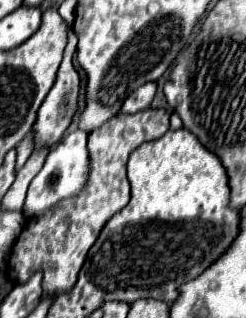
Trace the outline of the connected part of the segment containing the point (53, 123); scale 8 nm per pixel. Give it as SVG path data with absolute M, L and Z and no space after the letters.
M71 34L69 38L69 44L65 48L65 56L63 56L63 62L59 66L59 74L57 74L57 80L53 84L53 88L49 90L49 94L45 96L39 112L37 112L37 120L33 124L33 144L35 144L35 150L37 148L53 148L63 132L69 128L75 112L77 112L77 102L79 102L79 86L81 86L81 76L77 72L77 68L73 66L73 54L75 54L75 34Z

